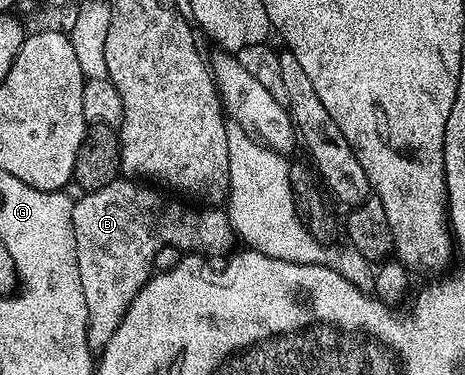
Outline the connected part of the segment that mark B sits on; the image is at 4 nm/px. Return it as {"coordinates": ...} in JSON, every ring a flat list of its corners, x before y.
{"coordinates":[[117,178,111,180,106,186,102,186,98,190,84,192,81,195,81,200,80,198,77,199,73,206,74,242,77,244,78,274,82,278,82,294,86,294,86,310,88,311,88,344,94,350,102,350,110,342,110,338,114,334,114,330,118,330,118,326,122,322,122,318,126,314,130,302,134,302,138,290,142,290,144,283,153,276,155,256,160,252,168,249,179,250,184,254,213,254,212,252,224,252,223,254,228,254,233,251,234,245,232,243,237,243,238,237,236,231,232,228,232,223,228,221,228,213,223,207,192,206,196,208,183,208,180,204,167,204,152,188,155,187,149,186,144,182,137,182,132,178]]}

